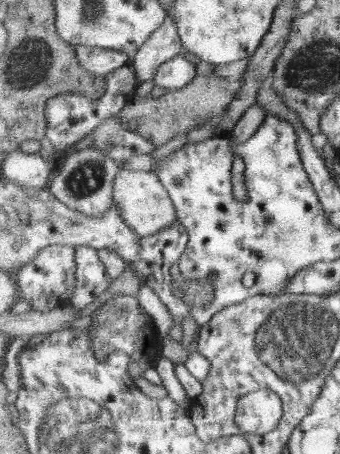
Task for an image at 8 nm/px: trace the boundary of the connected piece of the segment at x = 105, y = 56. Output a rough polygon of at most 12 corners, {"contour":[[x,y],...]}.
{"contour":[[88,46],[74,49],[78,63],[101,79],[129,65],[123,51]]}

